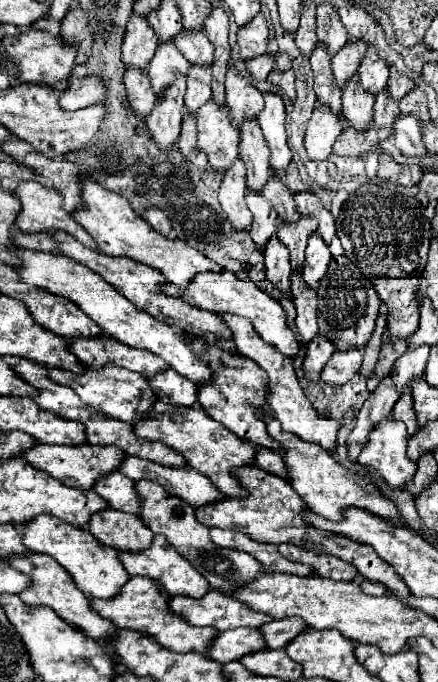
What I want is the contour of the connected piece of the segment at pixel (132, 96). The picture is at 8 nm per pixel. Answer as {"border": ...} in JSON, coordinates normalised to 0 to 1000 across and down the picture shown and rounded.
{"border":[[[297,97],[288,100],[283,123],[288,123],[288,138],[292,138],[301,161],[311,164],[311,170],[333,173],[356,150],[356,138],[347,132],[342,114],[320,100]]]}

